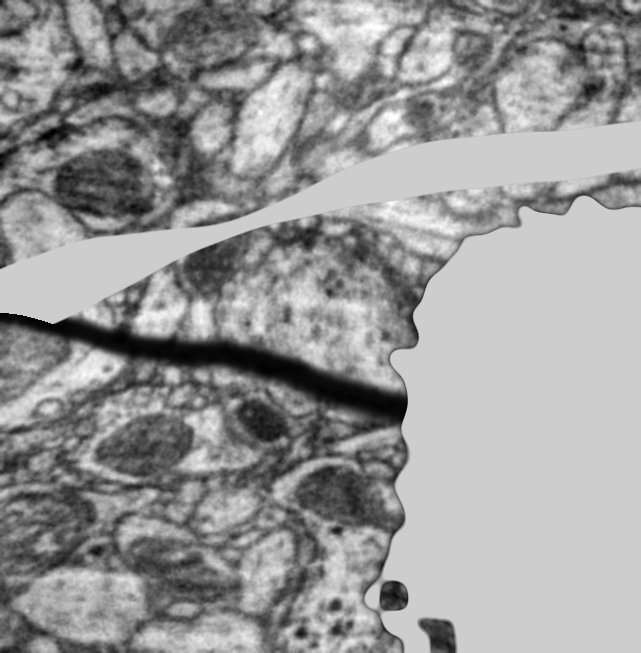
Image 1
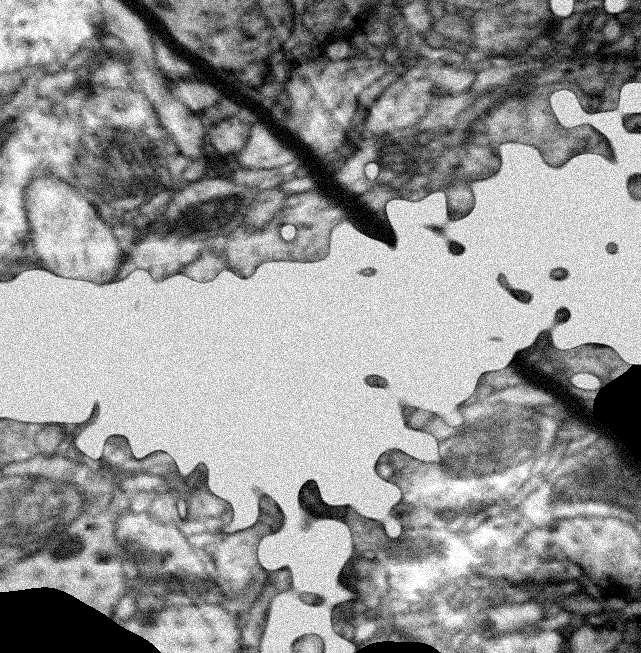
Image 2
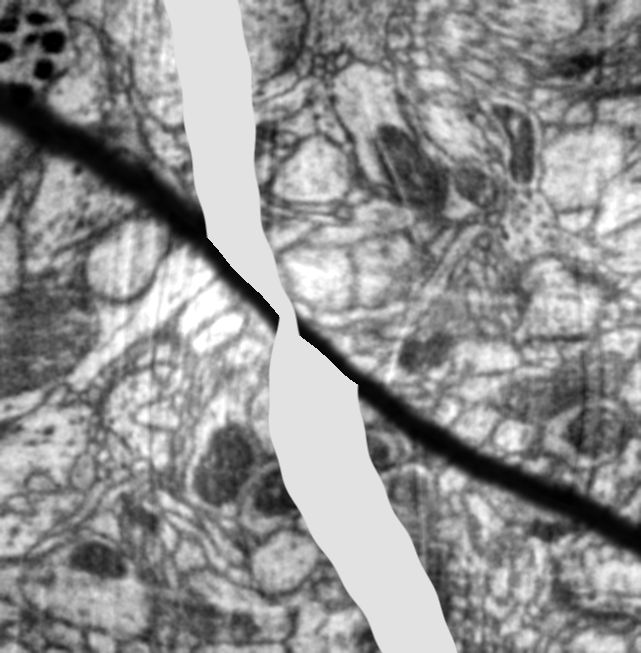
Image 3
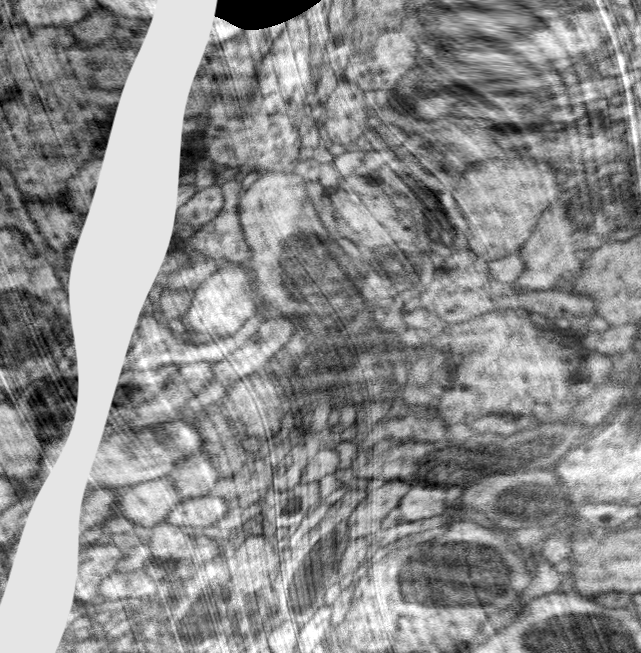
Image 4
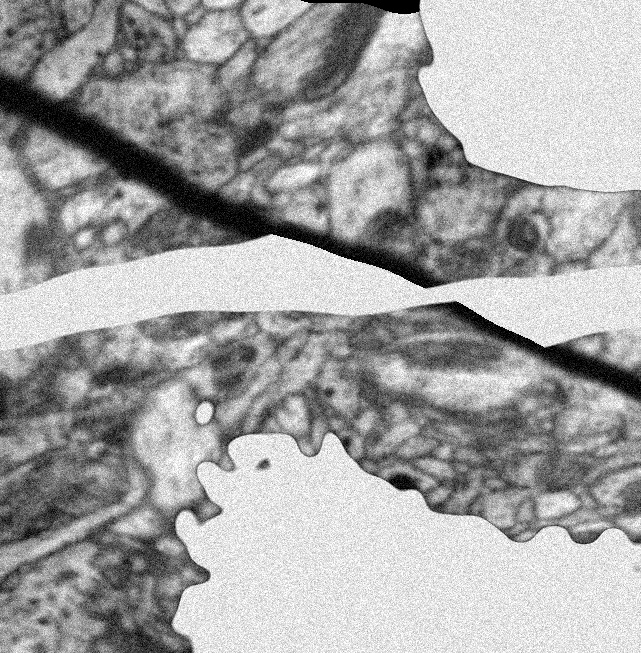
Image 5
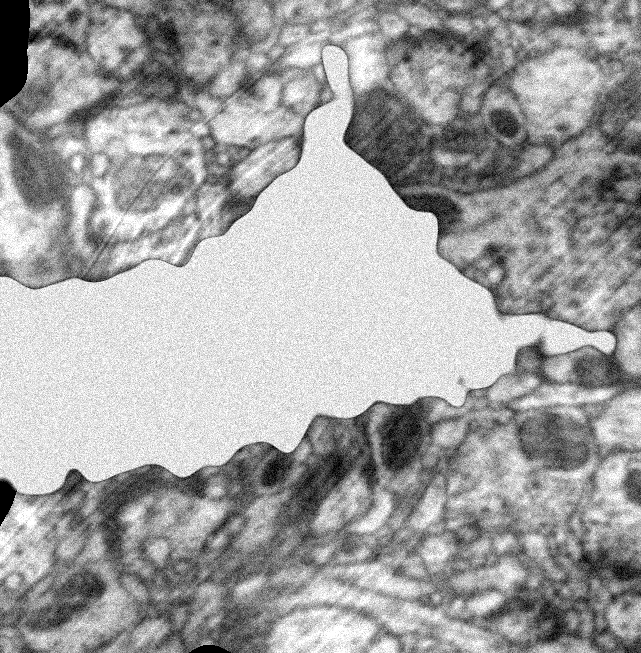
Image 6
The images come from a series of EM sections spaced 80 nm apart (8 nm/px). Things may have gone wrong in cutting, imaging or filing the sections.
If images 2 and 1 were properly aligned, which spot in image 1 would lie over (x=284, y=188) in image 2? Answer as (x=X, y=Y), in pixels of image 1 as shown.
(x=267, y=236)

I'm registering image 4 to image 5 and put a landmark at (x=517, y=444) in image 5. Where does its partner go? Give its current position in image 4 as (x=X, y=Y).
(x=404, y=436)

